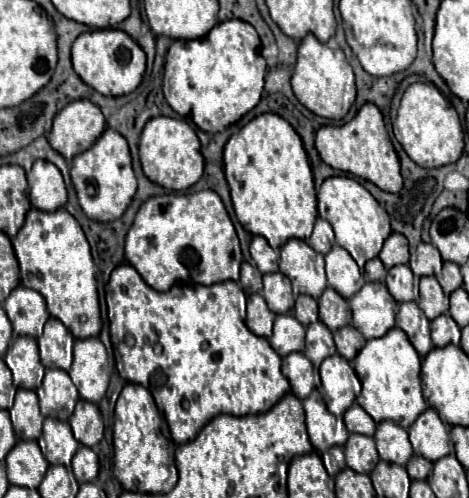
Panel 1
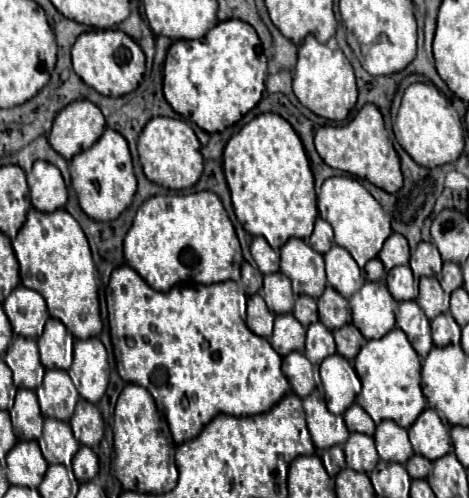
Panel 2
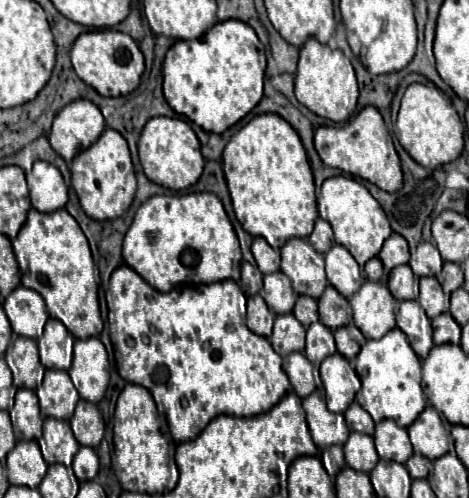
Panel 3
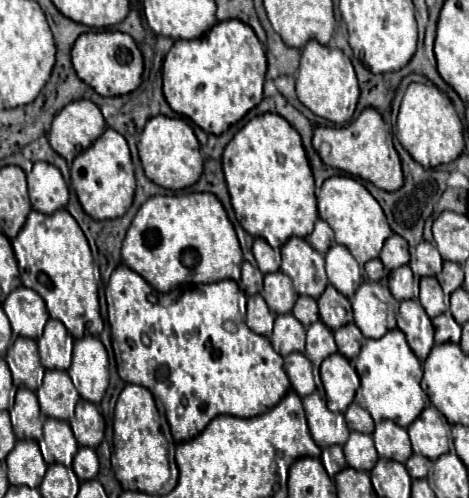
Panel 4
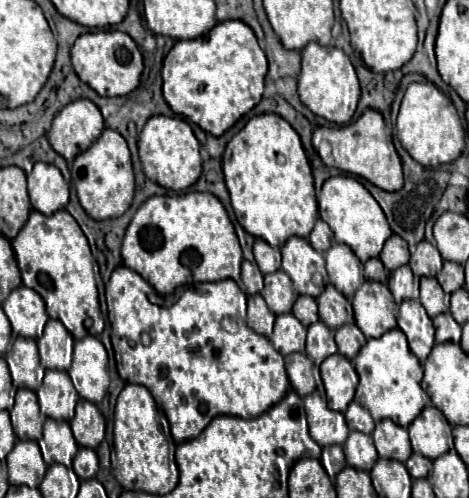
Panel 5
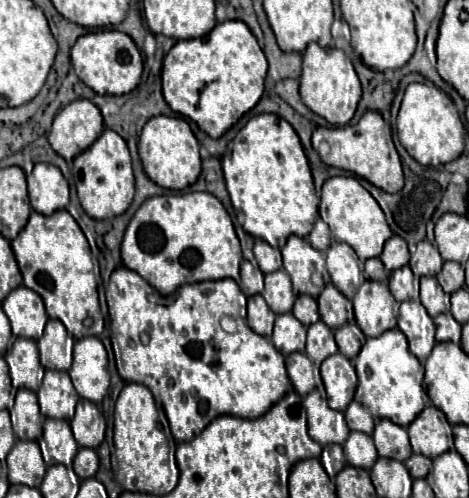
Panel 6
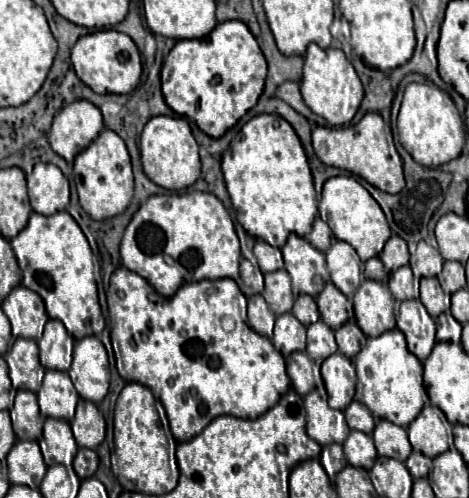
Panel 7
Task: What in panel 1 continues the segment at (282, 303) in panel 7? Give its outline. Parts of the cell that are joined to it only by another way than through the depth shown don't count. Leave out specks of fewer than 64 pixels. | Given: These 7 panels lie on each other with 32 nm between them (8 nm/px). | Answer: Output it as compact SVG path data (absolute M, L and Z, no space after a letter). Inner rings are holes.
M282 272L264 274L262 298L266 300L268 308L274 314L286 314L294 306L294 294L292 294L290 280Z

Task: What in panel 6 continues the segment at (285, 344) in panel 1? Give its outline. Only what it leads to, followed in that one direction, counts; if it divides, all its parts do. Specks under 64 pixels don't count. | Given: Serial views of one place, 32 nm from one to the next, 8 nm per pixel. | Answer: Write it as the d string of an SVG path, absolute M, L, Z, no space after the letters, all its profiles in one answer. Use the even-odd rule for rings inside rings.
M292 312L280 314L276 318L276 328L272 334L272 342L282 356L292 352L302 352L306 346L306 326L300 324Z

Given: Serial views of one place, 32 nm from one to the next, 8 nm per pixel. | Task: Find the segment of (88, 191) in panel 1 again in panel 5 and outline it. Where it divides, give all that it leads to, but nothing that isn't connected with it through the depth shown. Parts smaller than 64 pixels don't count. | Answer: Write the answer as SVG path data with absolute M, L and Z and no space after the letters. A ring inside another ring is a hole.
M106 128L100 138L92 144L92 148L84 150L80 156L74 158L71 167L73 186L78 190L78 200L86 214L94 220L106 220L122 216L134 198L134 172L130 150L126 140L116 132Z

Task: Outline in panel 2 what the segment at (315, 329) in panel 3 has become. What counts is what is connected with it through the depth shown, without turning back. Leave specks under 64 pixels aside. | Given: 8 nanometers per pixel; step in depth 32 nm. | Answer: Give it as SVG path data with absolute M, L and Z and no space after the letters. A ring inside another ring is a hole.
M314 322L308 326L306 332L306 350L304 354L308 356L308 360L318 366L326 356L336 354L336 344L334 344L334 336L332 332L322 324L322 322Z

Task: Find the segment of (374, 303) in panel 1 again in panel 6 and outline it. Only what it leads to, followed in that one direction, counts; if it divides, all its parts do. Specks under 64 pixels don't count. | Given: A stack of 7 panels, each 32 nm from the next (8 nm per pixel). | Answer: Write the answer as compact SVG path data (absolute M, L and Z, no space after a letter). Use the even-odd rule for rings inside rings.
M366 280L352 302L356 324L366 336L380 336L382 332L396 328L394 296L386 284Z

